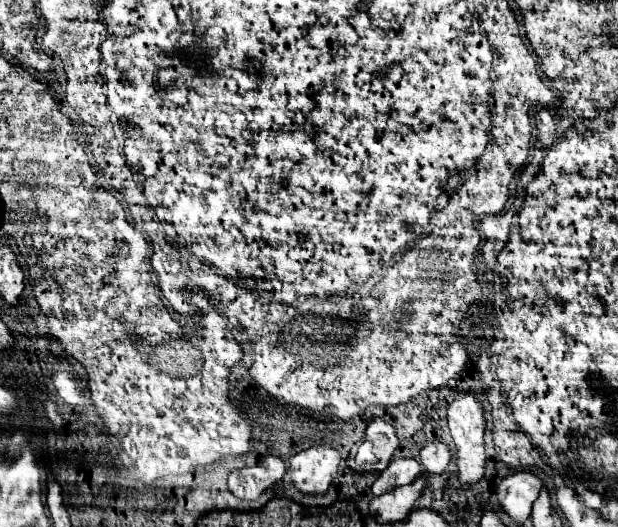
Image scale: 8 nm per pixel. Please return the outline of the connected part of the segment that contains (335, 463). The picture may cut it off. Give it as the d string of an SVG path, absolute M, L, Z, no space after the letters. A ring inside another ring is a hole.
M314 443L310 449L304 449L304 451L300 451L300 453L290 457L290 463L288 463L290 479L292 479L292 483L294 483L294 487L298 491L304 491L304 493L324 493L332 485L332 481L336 479L340 461L342 461L342 455L340 455L340 451L334 445Z

